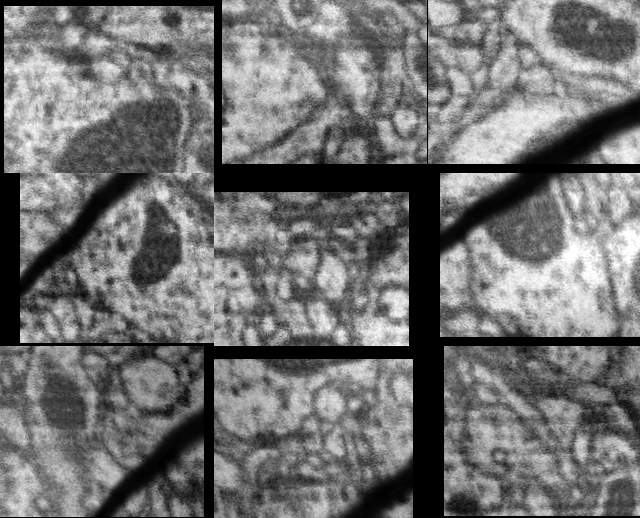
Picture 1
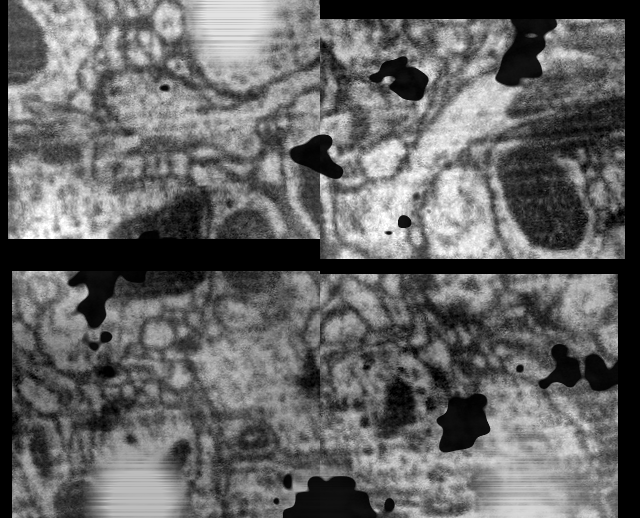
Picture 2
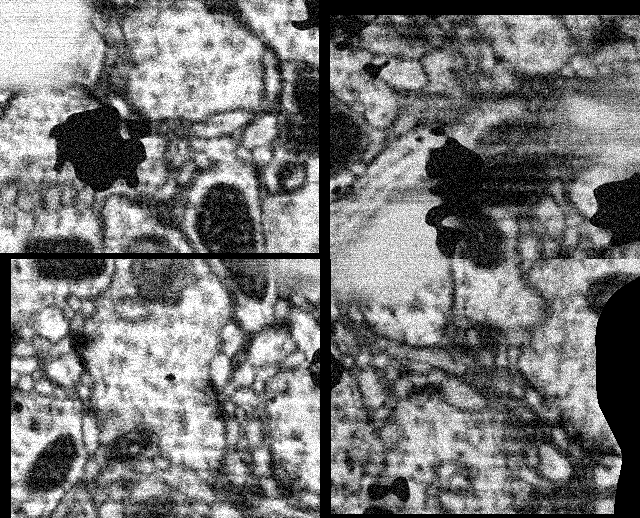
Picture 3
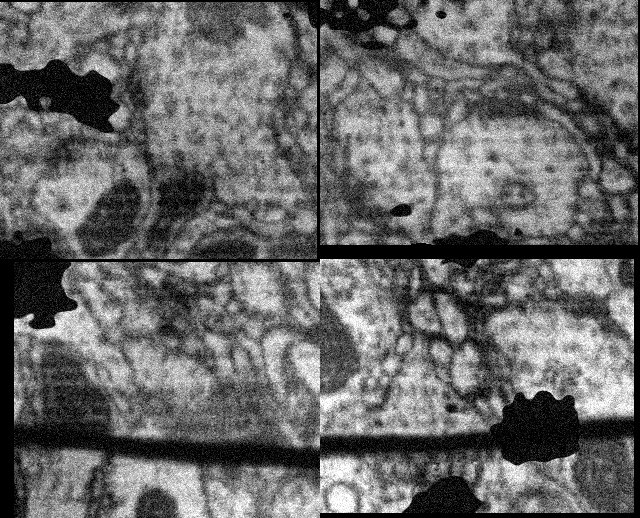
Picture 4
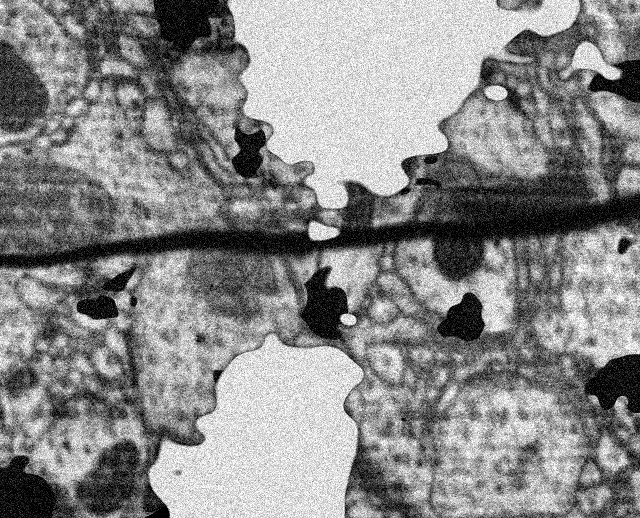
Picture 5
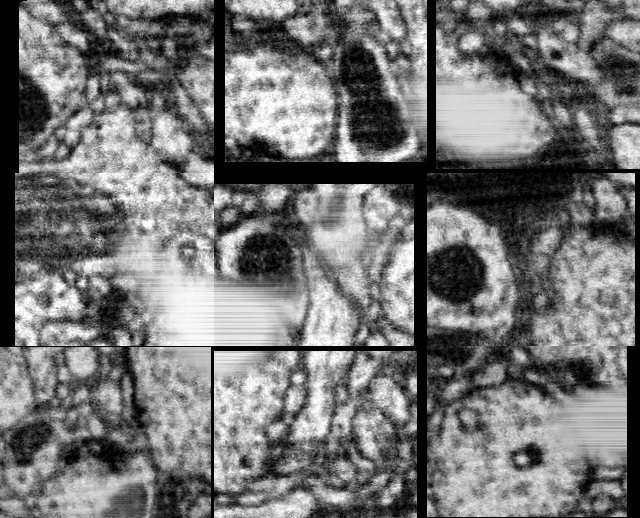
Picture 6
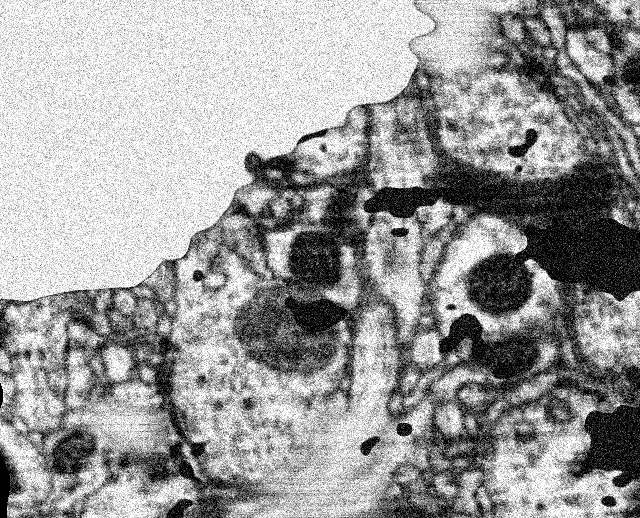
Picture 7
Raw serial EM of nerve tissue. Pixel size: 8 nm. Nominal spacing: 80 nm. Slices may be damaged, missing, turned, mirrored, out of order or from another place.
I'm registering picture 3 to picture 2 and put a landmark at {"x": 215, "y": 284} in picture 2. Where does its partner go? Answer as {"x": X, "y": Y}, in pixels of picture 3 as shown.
{"x": 120, "y": 280}

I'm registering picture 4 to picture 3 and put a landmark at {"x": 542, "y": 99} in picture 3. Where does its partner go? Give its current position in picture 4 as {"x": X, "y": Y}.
{"x": 287, "y": 354}

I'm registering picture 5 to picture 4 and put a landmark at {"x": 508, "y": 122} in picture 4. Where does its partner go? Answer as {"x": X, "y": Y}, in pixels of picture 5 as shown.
{"x": 508, "y": 394}

